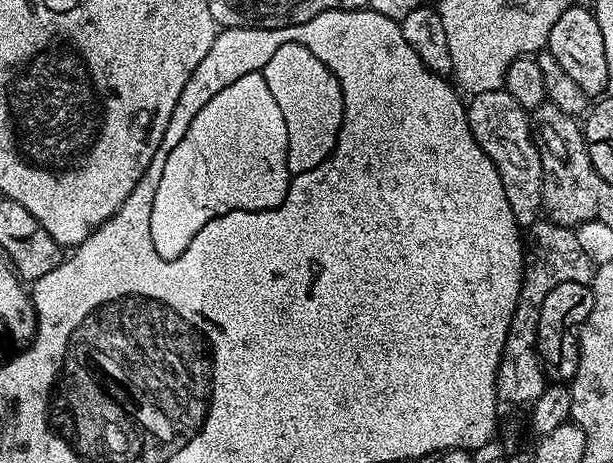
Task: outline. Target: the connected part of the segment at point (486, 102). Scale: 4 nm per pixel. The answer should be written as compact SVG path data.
M506 89L490 91L474 96L467 107L467 120L471 125L471 132L481 145L483 152L493 161L493 165L501 173L505 185L505 195L509 197L509 205L515 214L520 228L526 229L540 222L543 210L543 161L539 156L540 146L533 134L533 123L529 118L528 108L521 106L517 97L513 97Z

